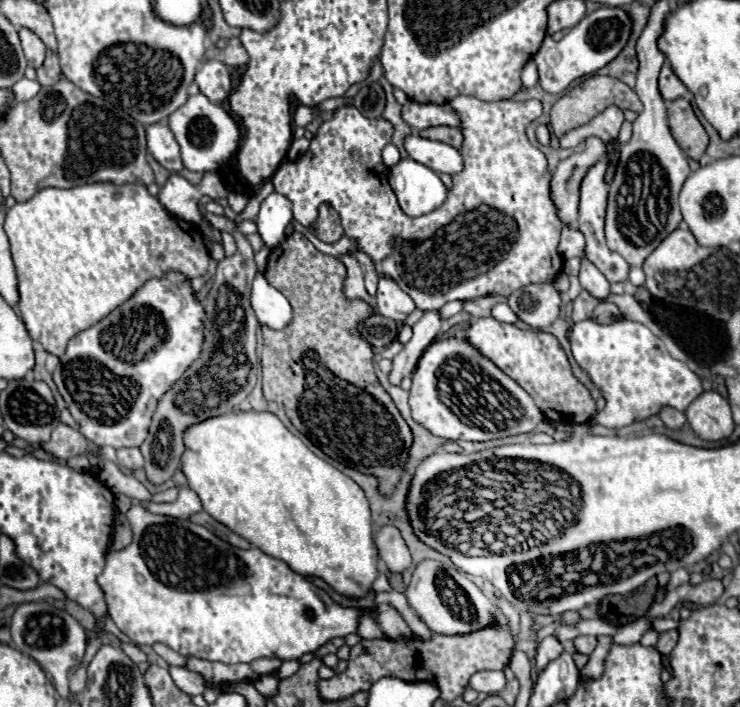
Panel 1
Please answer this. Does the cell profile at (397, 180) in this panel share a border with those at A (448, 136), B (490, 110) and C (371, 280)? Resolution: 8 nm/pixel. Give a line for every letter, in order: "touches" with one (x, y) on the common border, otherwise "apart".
A: apart
B: touches (397, 199)
C: apart

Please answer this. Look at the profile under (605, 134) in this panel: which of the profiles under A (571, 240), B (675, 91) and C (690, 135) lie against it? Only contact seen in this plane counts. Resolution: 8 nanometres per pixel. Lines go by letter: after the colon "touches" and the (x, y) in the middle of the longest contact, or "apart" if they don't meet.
A: apart
B: apart
C: apart

